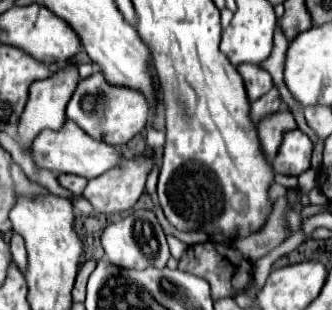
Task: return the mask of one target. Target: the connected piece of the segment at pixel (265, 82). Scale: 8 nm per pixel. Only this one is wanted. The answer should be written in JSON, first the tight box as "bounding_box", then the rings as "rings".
{"bounding_box":[237,64,273,102],"rings":[[[241,64],[241,66],[237,66],[237,72],[245,80],[249,102],[255,102],[257,98],[261,98],[263,94],[267,94],[273,88],[271,74],[257,64]]]}

